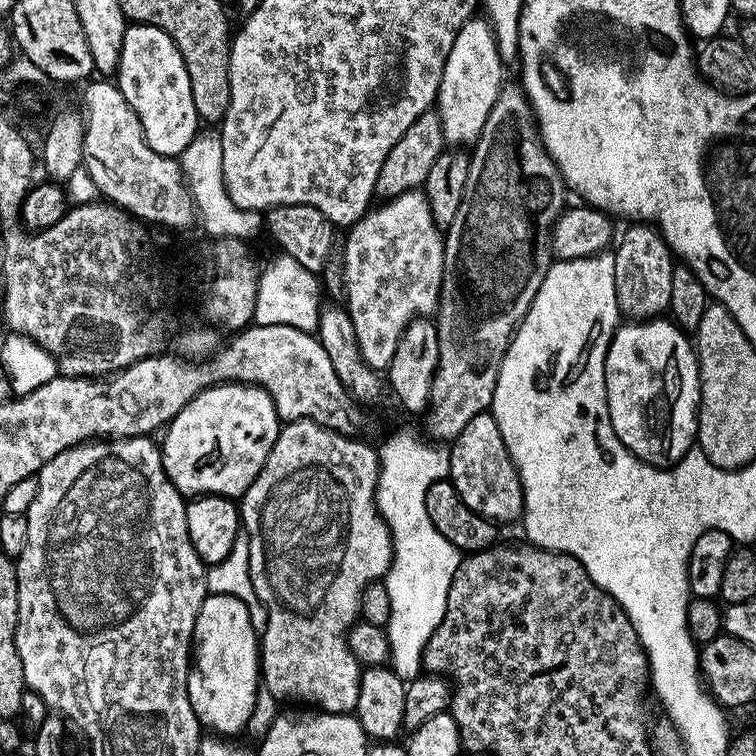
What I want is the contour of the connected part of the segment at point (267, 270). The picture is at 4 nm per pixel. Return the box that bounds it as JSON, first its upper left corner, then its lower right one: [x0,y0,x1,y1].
[255,254,322,333]

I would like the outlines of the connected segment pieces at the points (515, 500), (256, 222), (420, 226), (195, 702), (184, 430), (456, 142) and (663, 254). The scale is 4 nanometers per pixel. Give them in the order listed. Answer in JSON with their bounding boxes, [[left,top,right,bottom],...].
[[448,411,524,521],[178,127,266,242],[342,191,444,370],[188,594,262,738],[160,384,282,498],[434,19,506,146],[614,222,674,321]]

